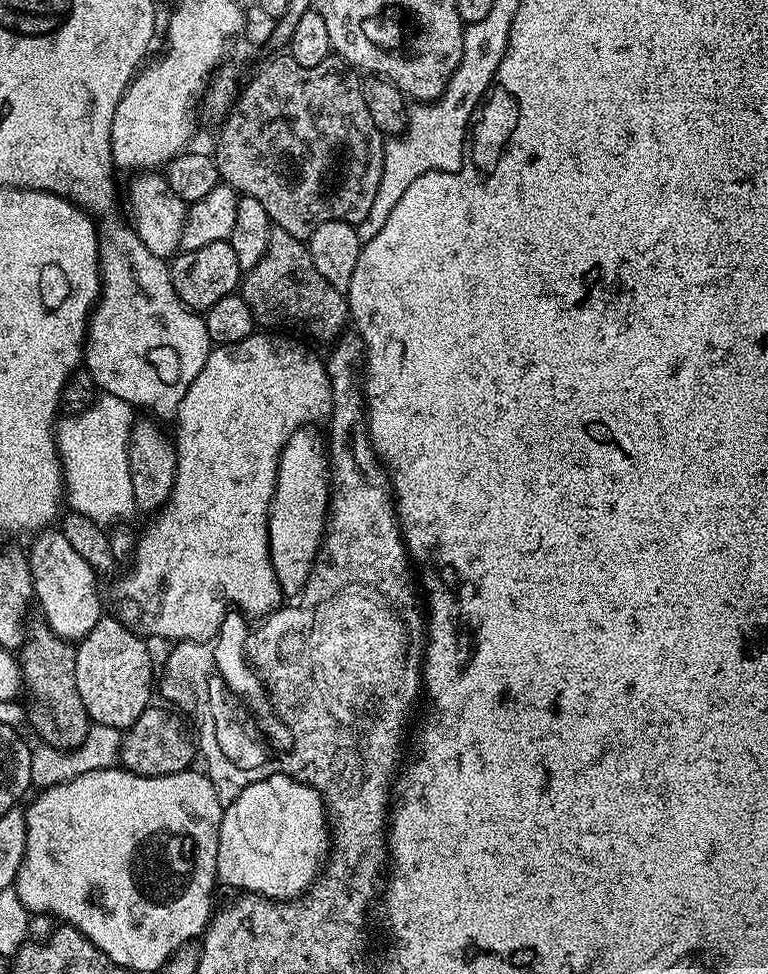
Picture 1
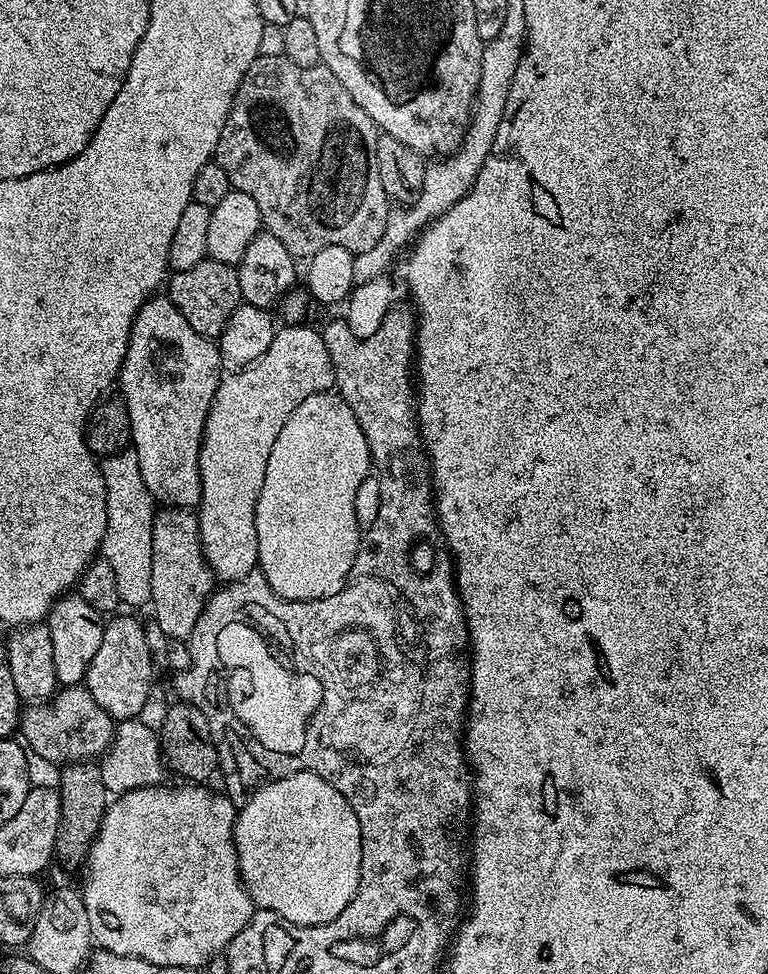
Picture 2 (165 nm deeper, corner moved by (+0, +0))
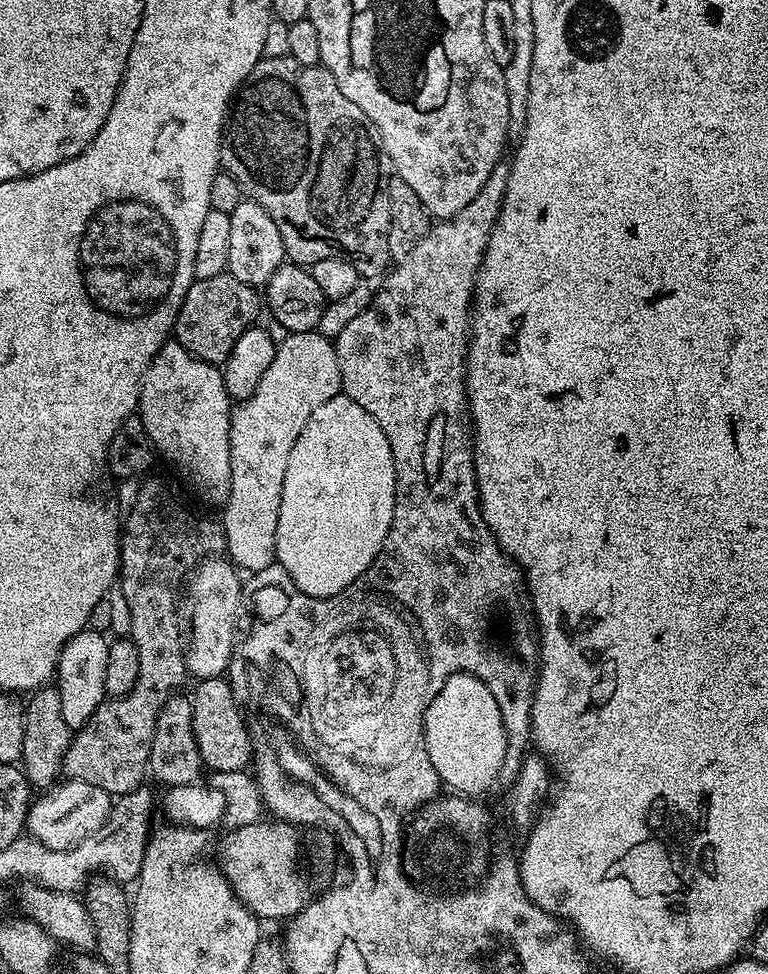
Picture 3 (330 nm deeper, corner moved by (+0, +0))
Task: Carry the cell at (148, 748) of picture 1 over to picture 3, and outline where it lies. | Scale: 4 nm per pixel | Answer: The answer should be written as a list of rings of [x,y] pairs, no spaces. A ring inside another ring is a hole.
[[[217,678],[201,680],[195,686],[196,693],[190,696],[192,729],[200,756],[204,759],[204,768],[213,773],[247,769],[254,760],[254,736],[246,723],[245,713],[244,716],[240,713],[242,708],[231,683],[227,679]]]

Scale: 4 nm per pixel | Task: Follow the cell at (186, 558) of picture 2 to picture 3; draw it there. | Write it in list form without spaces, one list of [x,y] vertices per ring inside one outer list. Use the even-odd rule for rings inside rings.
[[[205,558],[200,561],[199,564],[196,565],[195,568],[192,569],[190,575],[187,577],[186,580],[186,600],[192,603],[192,628],[190,624],[190,635],[187,637],[186,640],[186,651],[188,653],[188,670],[189,673],[197,681],[201,680],[215,680],[217,678],[223,677],[225,673],[229,671],[232,658],[234,655],[234,649],[237,647],[238,644],[238,636],[236,640],[236,615],[240,612],[240,600],[242,604],[242,576],[240,580],[241,573],[238,571],[235,564],[232,563],[231,560],[227,558]]]

